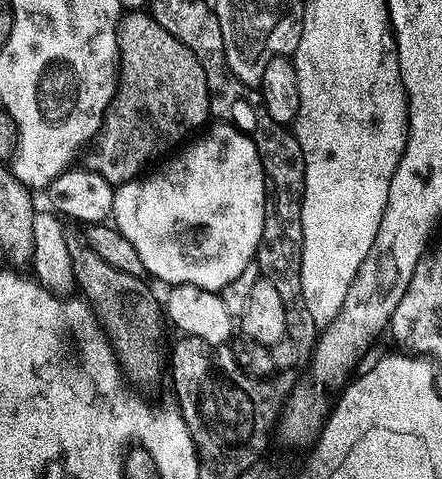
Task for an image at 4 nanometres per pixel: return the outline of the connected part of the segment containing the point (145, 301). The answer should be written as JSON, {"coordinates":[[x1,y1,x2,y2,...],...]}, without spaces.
{"coordinates":[[75,230,66,231,67,248,69,250,69,264,73,268,75,286,78,293,90,302,99,321,104,326,112,346,119,356,119,363,128,375,135,378,153,378,159,372,159,346,155,341,159,338,159,318,161,322,161,302,155,299,155,294,146,285,144,279,129,276,129,272,121,272,121,268,113,268,113,264,106,262,102,256,97,256,93,248,87,243,86,237]]}

